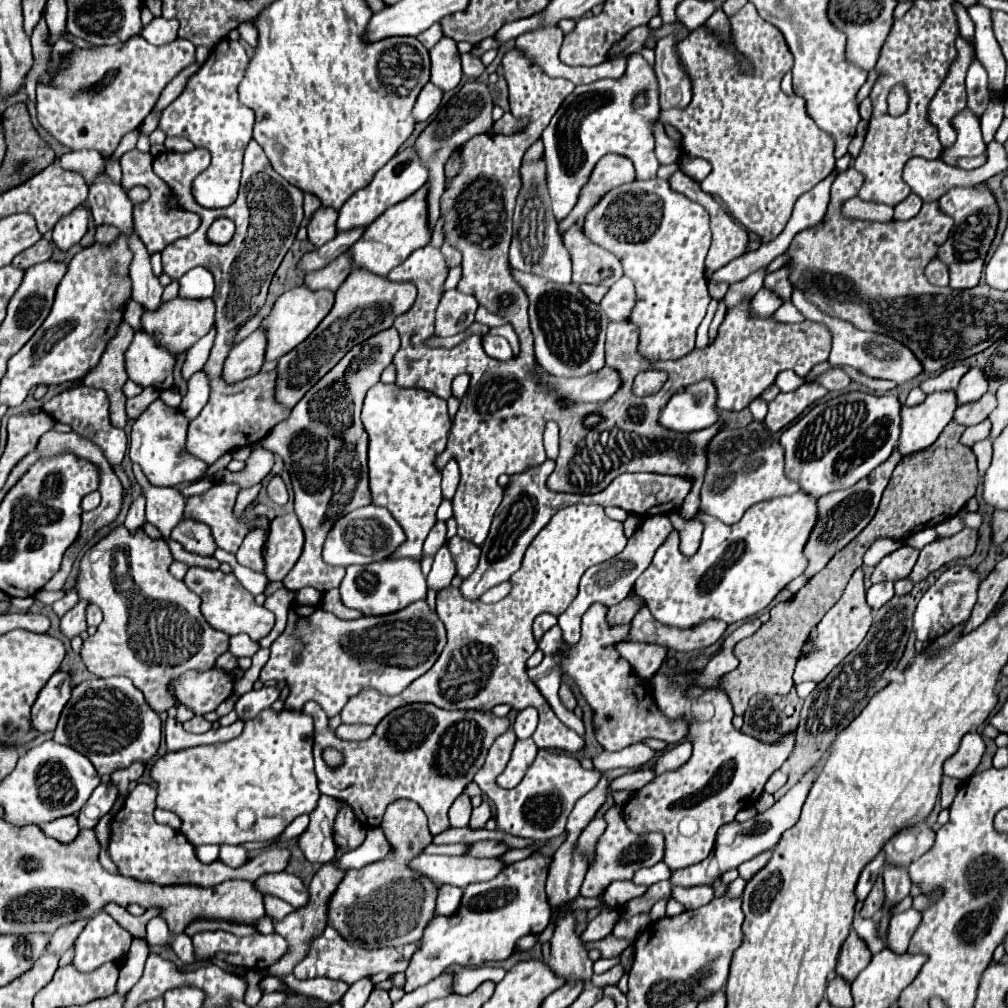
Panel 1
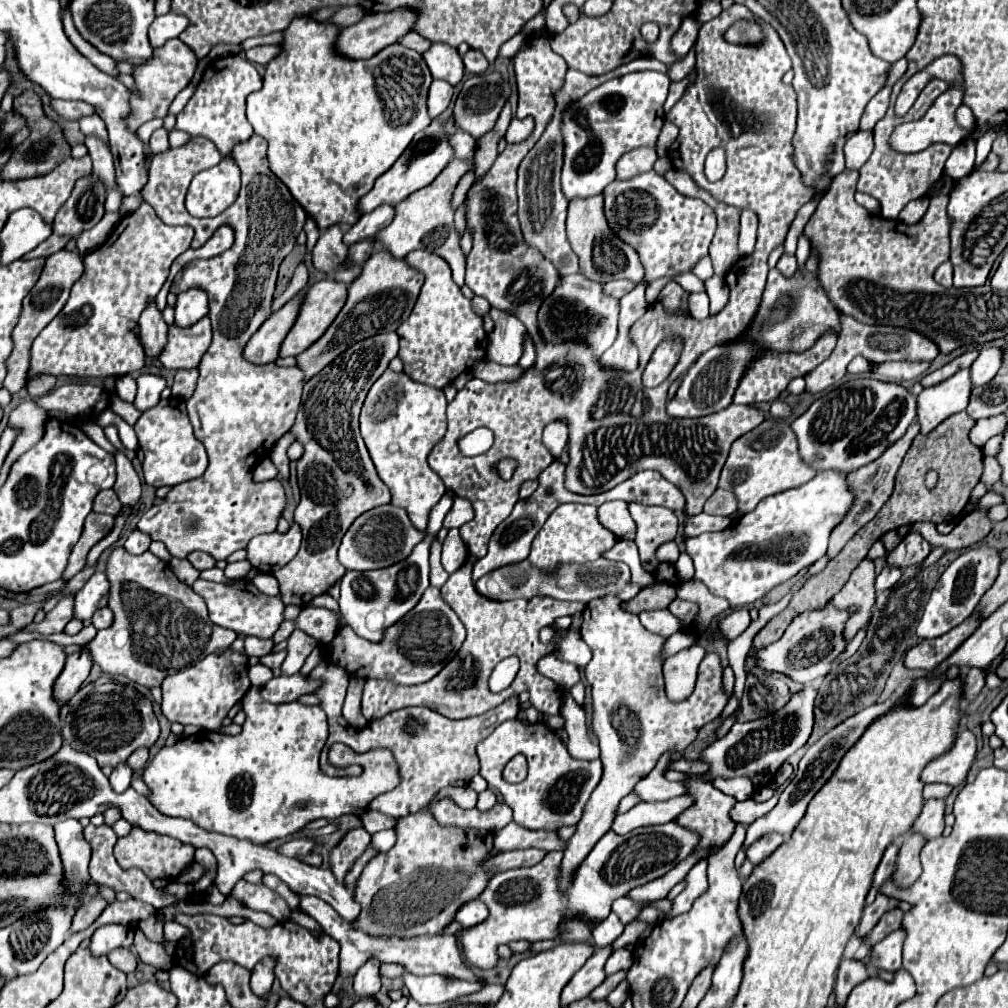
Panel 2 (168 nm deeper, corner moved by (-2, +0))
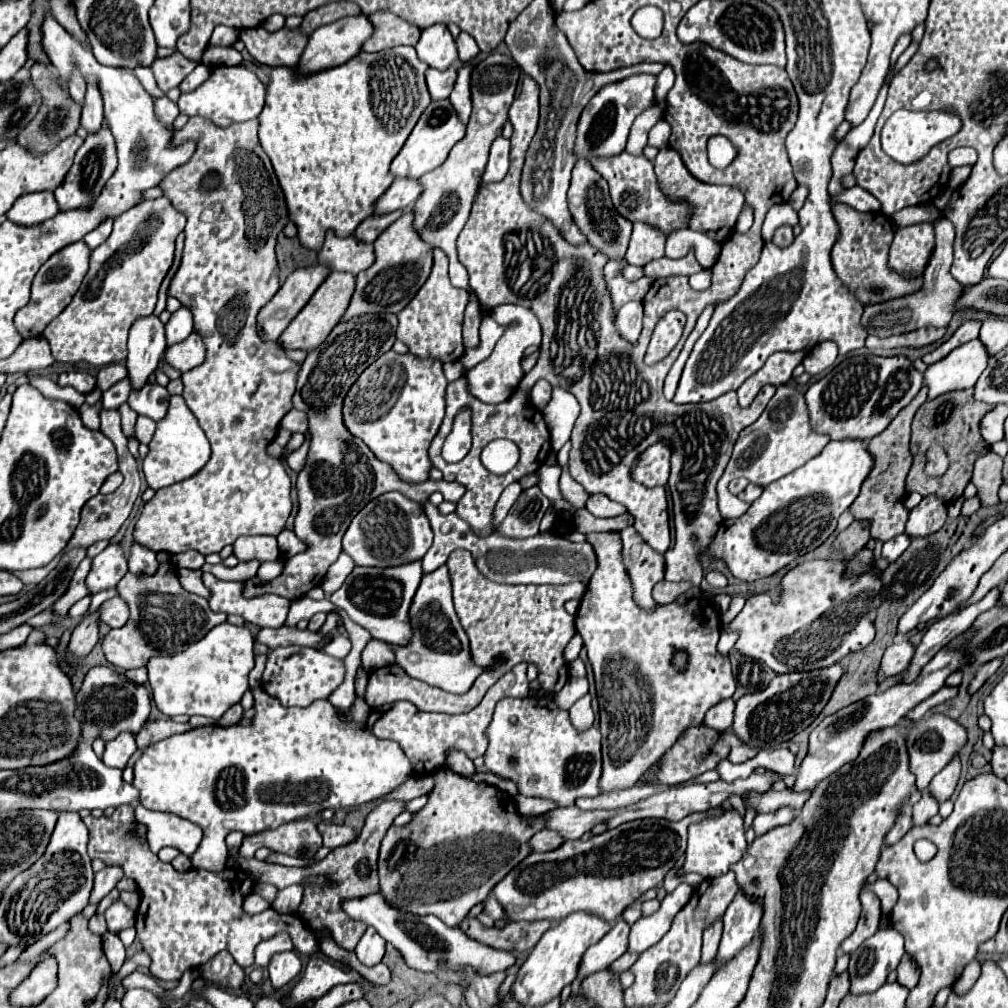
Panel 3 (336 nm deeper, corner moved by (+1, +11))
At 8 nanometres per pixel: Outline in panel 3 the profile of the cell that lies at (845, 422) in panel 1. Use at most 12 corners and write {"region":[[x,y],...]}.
{"region":[[852,355],[806,391],[812,431],[870,441],[916,397],[906,357]]}

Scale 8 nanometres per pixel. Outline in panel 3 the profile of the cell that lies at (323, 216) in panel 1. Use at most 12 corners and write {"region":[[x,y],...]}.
{"region":[[328,231],[318,263],[358,275],[374,263],[372,245]]}

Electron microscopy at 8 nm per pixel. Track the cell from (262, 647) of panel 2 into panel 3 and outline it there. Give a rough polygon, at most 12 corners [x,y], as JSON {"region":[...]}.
{"region":[[296,627],[260,629],[256,641],[284,645],[320,647],[326,637]]}

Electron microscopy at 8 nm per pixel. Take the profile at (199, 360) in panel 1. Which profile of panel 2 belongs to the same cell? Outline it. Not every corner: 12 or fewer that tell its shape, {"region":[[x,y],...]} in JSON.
{"region":[[197,368],[177,370],[173,396],[187,400],[197,382]]}

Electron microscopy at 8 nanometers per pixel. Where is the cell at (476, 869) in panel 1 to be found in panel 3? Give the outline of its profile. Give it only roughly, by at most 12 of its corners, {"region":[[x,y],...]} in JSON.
{"region":[[546,829],[530,839],[532,851],[552,851],[562,837]]}

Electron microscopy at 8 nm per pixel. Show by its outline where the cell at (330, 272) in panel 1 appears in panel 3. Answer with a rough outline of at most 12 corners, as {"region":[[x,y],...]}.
{"region":[[372,215],[364,219],[354,237],[374,243],[378,235],[402,215]]}

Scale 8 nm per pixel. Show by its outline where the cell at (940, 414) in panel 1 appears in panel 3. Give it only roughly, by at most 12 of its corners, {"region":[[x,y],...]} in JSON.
{"region":[[978,339],[926,369],[928,399],[974,387],[988,353]]}

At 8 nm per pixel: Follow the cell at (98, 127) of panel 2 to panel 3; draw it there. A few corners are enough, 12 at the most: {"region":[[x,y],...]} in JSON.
{"region":[[82,77],[70,79],[70,97],[82,105],[86,83]]}

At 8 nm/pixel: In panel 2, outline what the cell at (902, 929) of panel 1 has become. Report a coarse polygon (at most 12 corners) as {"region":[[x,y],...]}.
{"region":[[903,930],[891,932],[865,958],[869,976],[901,968]]}

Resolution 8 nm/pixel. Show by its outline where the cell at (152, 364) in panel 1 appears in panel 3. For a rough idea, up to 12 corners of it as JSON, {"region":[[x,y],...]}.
{"region":[[148,381],[130,391],[128,405],[158,421],[166,415],[170,393]]}

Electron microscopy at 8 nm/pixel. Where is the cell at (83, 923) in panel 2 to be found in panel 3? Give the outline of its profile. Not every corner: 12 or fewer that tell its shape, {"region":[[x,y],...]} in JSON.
{"region":[[104,867],[94,875],[90,905],[100,903],[122,877],[122,869]]}

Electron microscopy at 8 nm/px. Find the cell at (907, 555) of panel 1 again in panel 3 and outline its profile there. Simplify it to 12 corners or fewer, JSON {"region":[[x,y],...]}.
{"region":[[934,495],[910,511],[906,535],[926,537],[946,521],[946,503]]}

